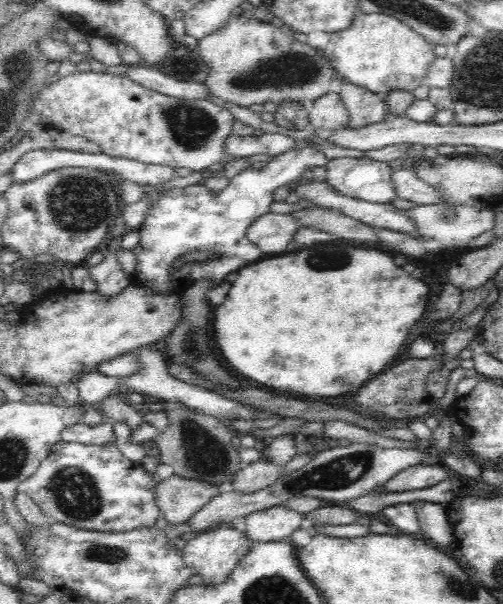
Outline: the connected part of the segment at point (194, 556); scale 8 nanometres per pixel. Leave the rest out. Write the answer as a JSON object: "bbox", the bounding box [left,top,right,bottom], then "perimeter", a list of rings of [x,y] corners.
{"bbox":[181,525,250,586],"perimeter":[[[226,525],[188,536],[185,544],[181,552],[182,562],[192,569],[194,574],[200,575],[202,583],[208,586],[224,583],[230,577],[232,569],[246,556],[250,547],[250,541],[244,533]]]}

